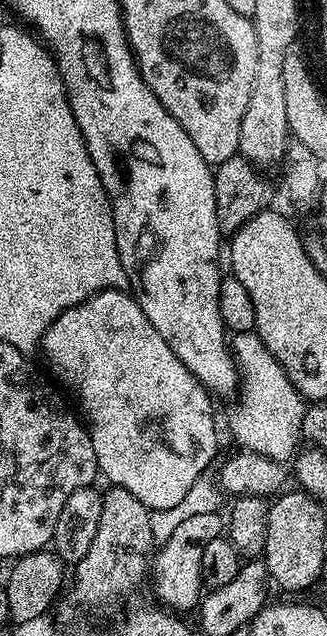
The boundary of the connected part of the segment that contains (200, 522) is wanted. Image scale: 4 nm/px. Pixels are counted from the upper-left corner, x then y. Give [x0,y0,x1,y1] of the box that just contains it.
[150,513,226,613]

